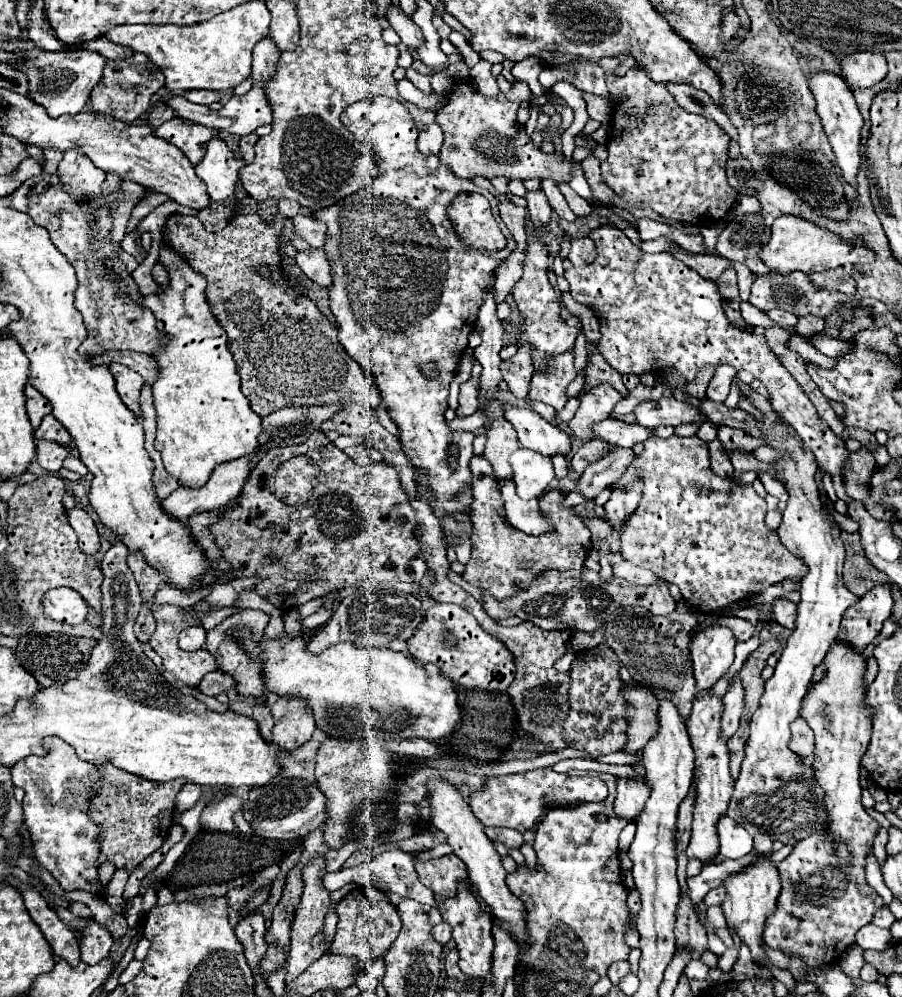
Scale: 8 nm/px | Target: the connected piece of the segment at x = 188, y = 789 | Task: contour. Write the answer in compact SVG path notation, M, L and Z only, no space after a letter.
M184 784L182 790L180 790L180 794L176 796L176 810L184 812L184 810L192 808L198 802L200 796L202 796L202 788L200 786L196 786L196 784Z

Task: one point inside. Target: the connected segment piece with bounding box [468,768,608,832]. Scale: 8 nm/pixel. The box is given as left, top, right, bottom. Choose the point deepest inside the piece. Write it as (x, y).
(518, 801)

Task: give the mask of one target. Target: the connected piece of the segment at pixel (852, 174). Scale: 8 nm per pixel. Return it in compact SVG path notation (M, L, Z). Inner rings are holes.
M814 72L810 74L810 90L816 98L816 112L822 120L822 128L828 136L828 142L836 154L836 164L842 168L842 176L844 180L856 188L858 182L856 182L856 176L858 176L858 168L860 168L860 130L862 130L862 114L856 106L856 100L852 96L852 90L848 88L848 84L832 74L832 72Z

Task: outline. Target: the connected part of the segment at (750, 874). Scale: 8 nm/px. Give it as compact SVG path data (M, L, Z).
M760 858L754 866L738 872L736 876L730 876L724 886L728 890L726 900L722 902L722 912L724 912L726 924L728 924L730 930L734 930L740 936L742 944L746 944L750 948L754 964L762 968L768 962L766 960L768 956L762 948L764 924L766 924L766 918L776 912L776 900L778 900L778 894L780 894L778 870L768 858Z

